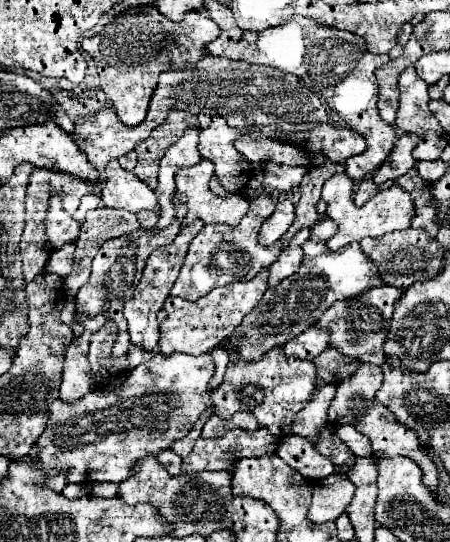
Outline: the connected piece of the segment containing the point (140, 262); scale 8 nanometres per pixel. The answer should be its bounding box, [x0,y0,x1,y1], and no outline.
[76,194,186,356]

